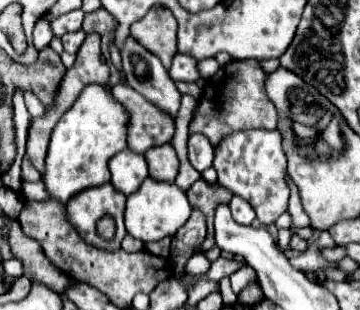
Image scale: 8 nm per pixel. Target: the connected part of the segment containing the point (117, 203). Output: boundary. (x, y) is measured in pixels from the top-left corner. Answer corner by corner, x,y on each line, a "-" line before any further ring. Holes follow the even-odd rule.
104,184
102,188
90,188
90,192
74,196
74,200
66,204
66,220
76,228
76,232
82,236
86,244
114,252
120,248
120,242
126,236
124,204
126,196
116,192
112,184
-
104,214
114,214
116,220
114,242
106,242
96,234
96,220

